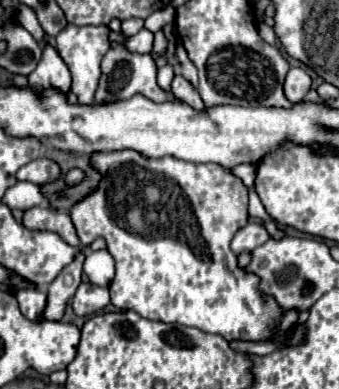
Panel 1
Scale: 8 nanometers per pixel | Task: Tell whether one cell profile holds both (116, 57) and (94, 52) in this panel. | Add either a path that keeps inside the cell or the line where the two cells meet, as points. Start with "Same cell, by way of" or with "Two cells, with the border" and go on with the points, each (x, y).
Two cells, with the border (94, 103), (94, 98), (102, 75), (102, 60), (104, 59), (106, 52), (108, 52), (108, 50), (110, 50), (111, 48)

